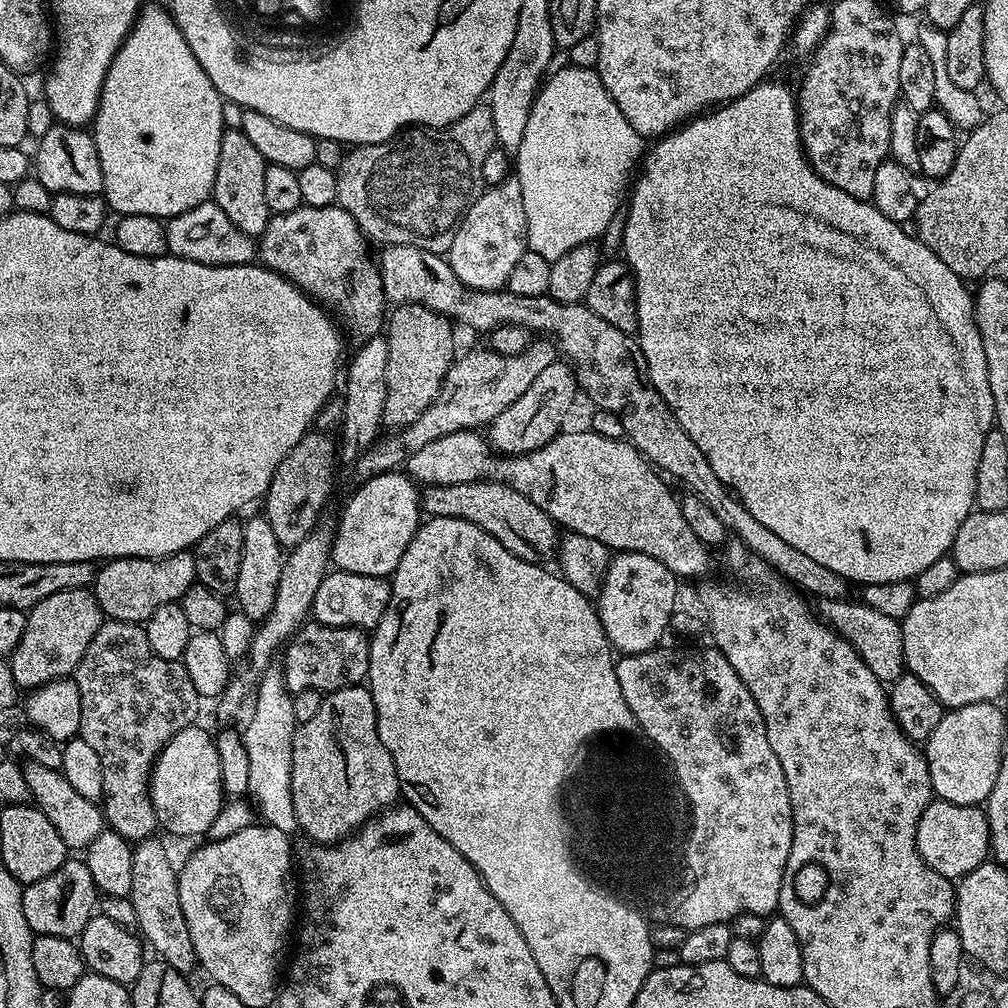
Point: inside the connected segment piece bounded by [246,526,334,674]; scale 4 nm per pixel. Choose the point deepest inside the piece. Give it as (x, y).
(305, 566)

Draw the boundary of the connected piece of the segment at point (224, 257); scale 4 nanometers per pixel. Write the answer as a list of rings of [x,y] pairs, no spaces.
[[[205,202],[194,206],[194,210],[186,210],[182,214],[171,217],[166,224],[168,230],[168,252],[194,262],[217,264],[218,266],[234,266],[235,264],[251,264],[257,259],[258,248],[253,237],[242,234],[226,214],[214,202]]]

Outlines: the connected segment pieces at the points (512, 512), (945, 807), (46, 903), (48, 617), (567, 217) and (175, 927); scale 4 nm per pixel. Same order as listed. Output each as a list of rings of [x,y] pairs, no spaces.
[[[475,480],[474,482],[458,482],[457,484],[430,484],[420,493],[420,511],[425,517],[445,516],[446,518],[462,518],[466,522],[474,522],[486,534],[490,534],[510,554],[522,558],[531,564],[543,565],[557,555],[558,525],[555,520],[538,510],[526,494],[518,494],[510,485],[497,480]]]
[[[933,798],[922,810],[922,818],[918,818],[916,831],[918,854],[930,866],[930,870],[938,870],[950,881],[970,874],[980,864],[989,859],[988,823],[984,817],[983,807],[974,804],[955,804],[939,798]]]
[[[80,858],[65,860],[54,874],[46,874],[46,878],[38,878],[38,882],[23,885],[23,890],[22,914],[26,914],[26,922],[37,936],[79,937],[97,911],[94,878],[90,878],[90,870]]]
[[[86,588],[50,594],[50,598],[42,598],[38,606],[27,609],[27,614],[22,642],[18,642],[18,650],[10,657],[14,682],[20,690],[41,688],[43,684],[71,677],[78,662],[82,662],[82,654],[86,654],[86,646],[90,646],[106,619],[96,597]]]
[[[569,66],[549,75],[537,92],[535,102],[532,103],[530,118],[526,121],[526,134],[522,134],[522,146],[518,146],[518,150],[514,153],[514,179],[522,186],[522,206],[526,210],[527,251],[538,254],[551,262],[562,258],[562,254],[566,254],[569,250],[574,250],[574,246],[599,241],[599,236],[611,226],[612,219],[616,216],[616,207],[619,204],[621,207],[622,197],[625,195],[645,152],[645,137],[640,136],[638,130],[634,130],[634,126],[630,126],[630,122],[626,122],[626,114],[622,114],[622,110],[618,110],[614,98],[610,98],[610,94],[606,94],[606,86],[602,86],[602,78],[596,73],[595,68]]]
[[[156,838],[141,840],[133,847],[134,882],[132,883],[132,912],[136,915],[135,927],[139,935],[152,948],[159,959],[164,960],[174,970],[185,974],[197,967],[194,954],[194,942],[190,942],[190,930],[186,926],[186,914],[182,914],[182,906],[178,902],[177,865],[172,865],[168,852],[156,841]]]

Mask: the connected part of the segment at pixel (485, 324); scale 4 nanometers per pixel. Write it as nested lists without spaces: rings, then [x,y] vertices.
[[[389,244],[381,252],[384,253],[378,256],[378,267],[385,301],[393,305],[421,304],[453,321],[461,320],[466,327],[481,334],[493,332],[498,326],[513,324],[527,328],[533,334],[554,338],[559,355],[572,365],[579,391],[583,395],[585,392],[596,408],[618,414],[618,418],[622,418],[625,437],[645,460],[673,481],[681,480],[691,495],[702,498],[702,502],[706,502],[706,506],[718,514],[718,522],[722,522],[731,535],[733,532],[736,535],[733,537],[739,543],[745,544],[755,556],[765,560],[791,587],[809,597],[842,600],[849,595],[849,581],[834,574],[834,570],[826,570],[826,566],[814,562],[814,558],[809,558],[807,554],[794,550],[794,546],[786,546],[786,541],[778,538],[774,530],[766,530],[766,526],[762,526],[762,522],[758,522],[758,518],[746,510],[732,489],[725,486],[722,478],[714,474],[708,456],[694,446],[694,438],[682,430],[678,418],[674,418],[670,406],[650,382],[646,358],[640,349],[639,339],[633,333],[610,326],[610,322],[598,318],[598,314],[594,314],[594,310],[590,310],[583,302],[560,304],[547,294],[531,296],[507,290],[478,292],[474,288],[467,288],[439,252],[427,252],[418,246],[401,244]]]

